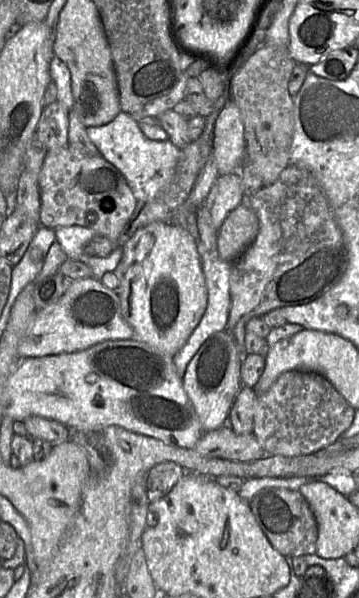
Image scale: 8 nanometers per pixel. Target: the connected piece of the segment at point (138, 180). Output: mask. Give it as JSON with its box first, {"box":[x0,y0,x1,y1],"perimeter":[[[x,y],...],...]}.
{"box":[87,111,181,202],"perimeter":[[[121,111],[110,123],[87,128],[87,134],[100,155],[125,177],[138,202],[148,202],[154,199],[170,184],[181,156],[181,150],[169,140],[148,139],[142,133],[137,120],[129,113]]]}

